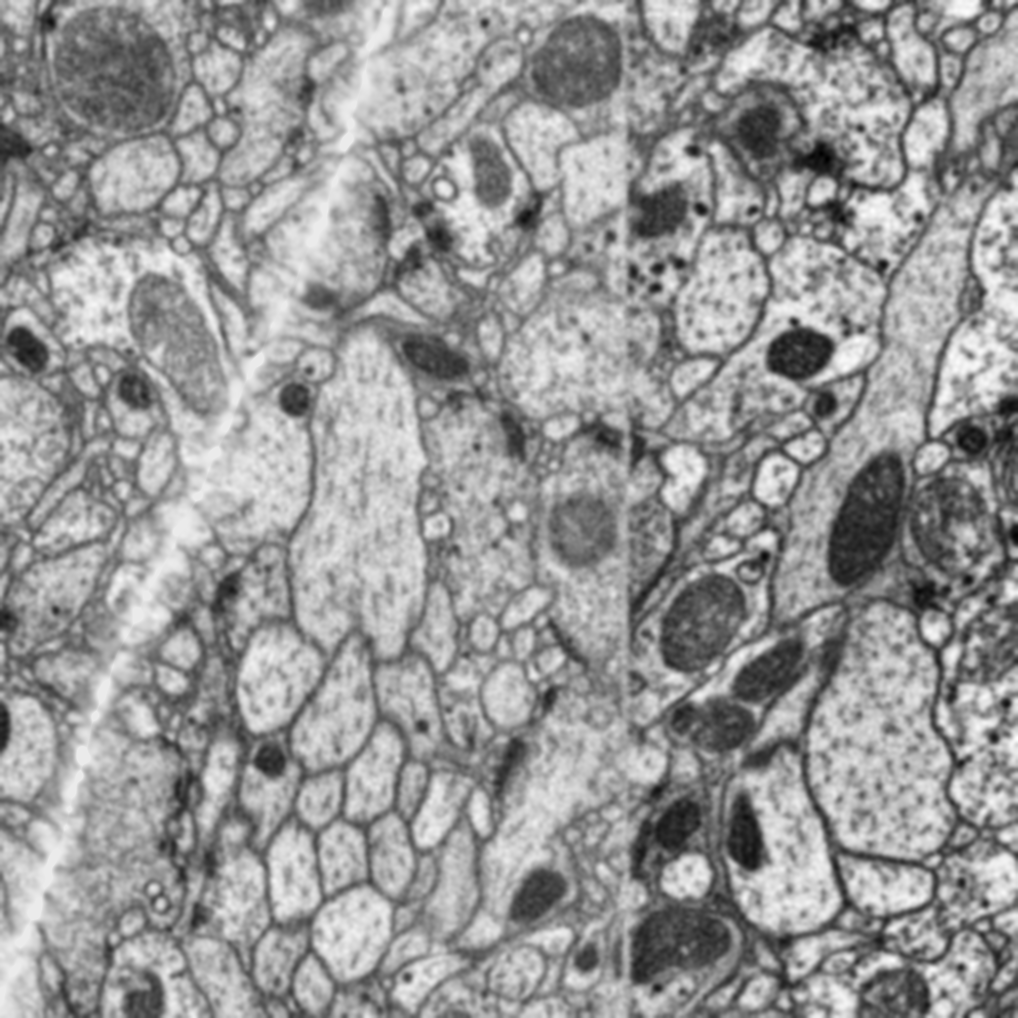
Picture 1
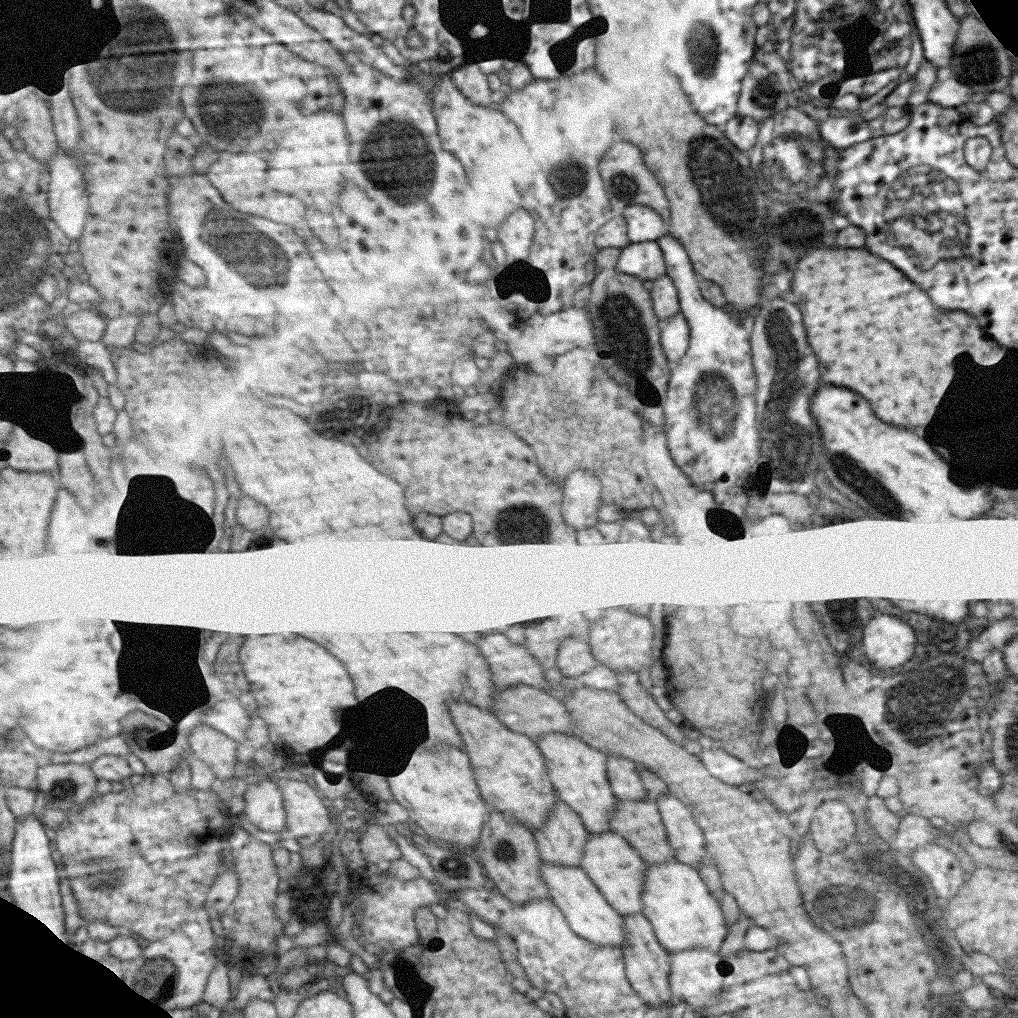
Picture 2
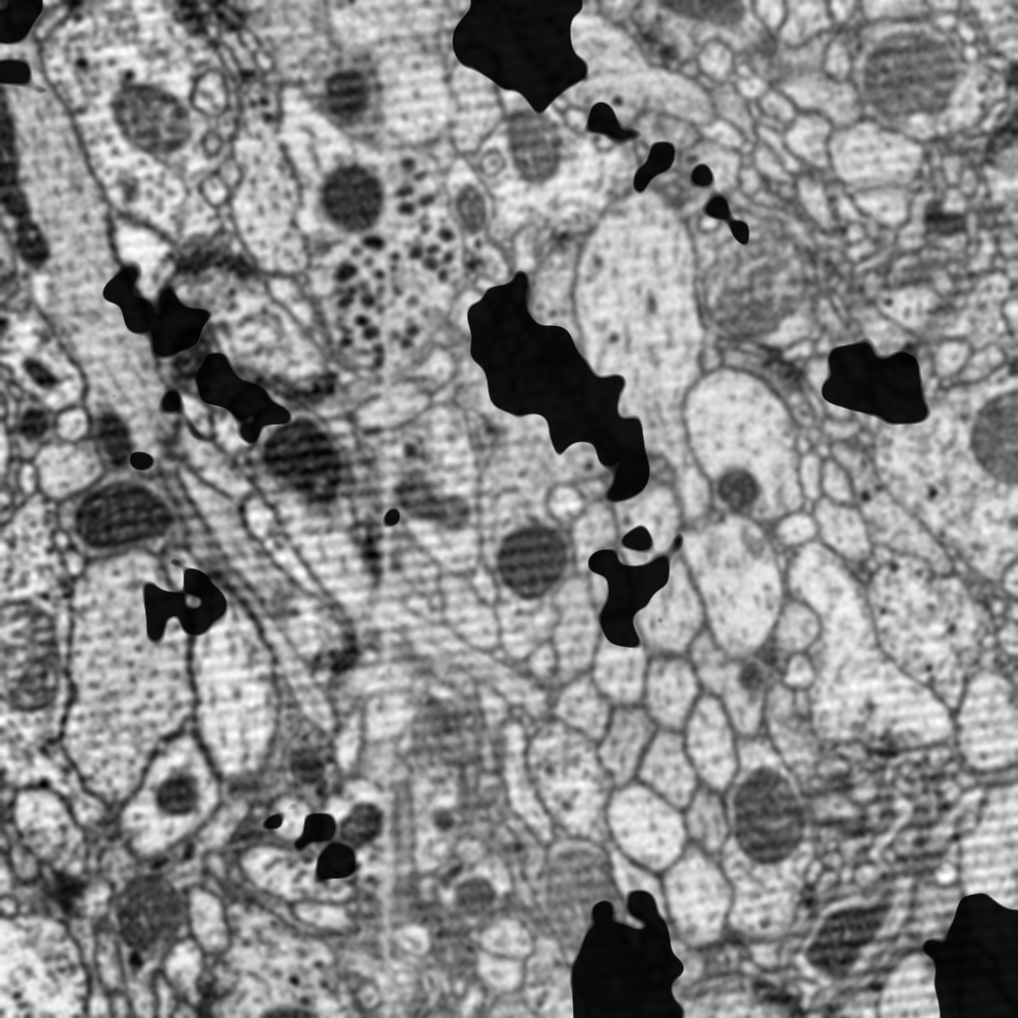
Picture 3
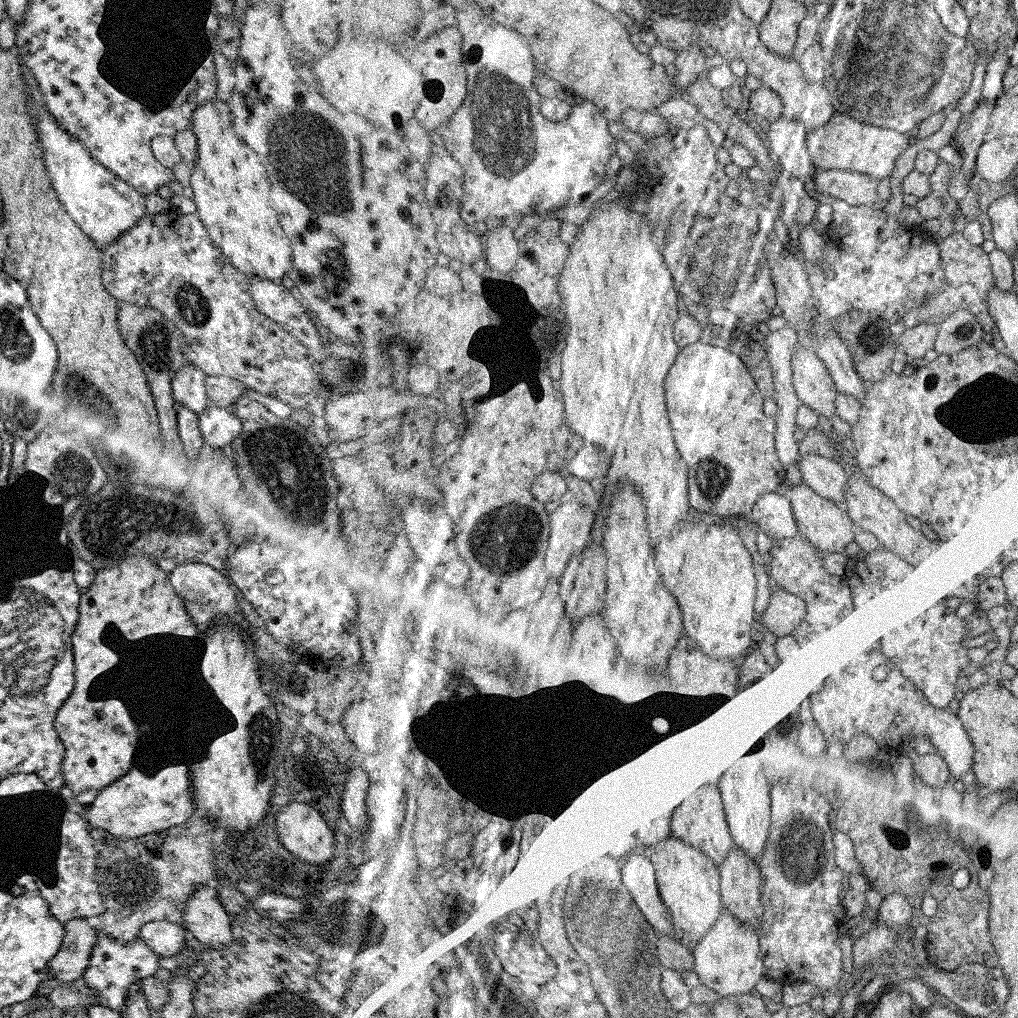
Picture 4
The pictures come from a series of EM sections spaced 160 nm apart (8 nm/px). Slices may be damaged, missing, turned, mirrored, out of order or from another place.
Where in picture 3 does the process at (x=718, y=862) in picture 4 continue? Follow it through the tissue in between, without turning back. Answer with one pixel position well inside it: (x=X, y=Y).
(x=666, y=766)

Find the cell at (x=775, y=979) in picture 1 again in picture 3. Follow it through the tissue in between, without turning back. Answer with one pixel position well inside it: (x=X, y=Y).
(x=207, y=922)

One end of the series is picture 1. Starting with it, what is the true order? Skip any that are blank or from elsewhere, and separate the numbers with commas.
1, 2, 4, 3

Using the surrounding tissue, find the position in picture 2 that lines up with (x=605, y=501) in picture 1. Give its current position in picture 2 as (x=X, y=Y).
(x=555, y=401)

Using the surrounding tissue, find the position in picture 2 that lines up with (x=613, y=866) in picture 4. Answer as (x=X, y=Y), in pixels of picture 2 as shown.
(x=692, y=818)

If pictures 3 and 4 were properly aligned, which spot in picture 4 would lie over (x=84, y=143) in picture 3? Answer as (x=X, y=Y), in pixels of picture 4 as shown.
(x=40, y=99)

